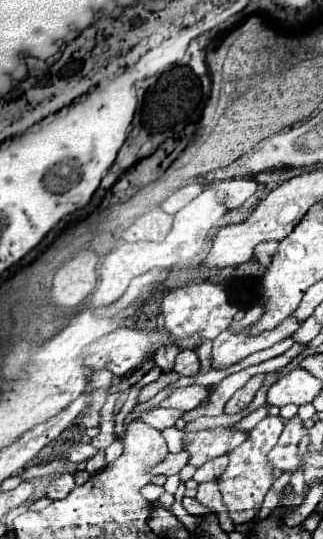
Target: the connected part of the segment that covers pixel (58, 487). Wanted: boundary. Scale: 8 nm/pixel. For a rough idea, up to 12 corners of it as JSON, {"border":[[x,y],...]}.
{"border":[[72,473],[60,475],[50,483],[50,499],[66,497],[76,487]]}

